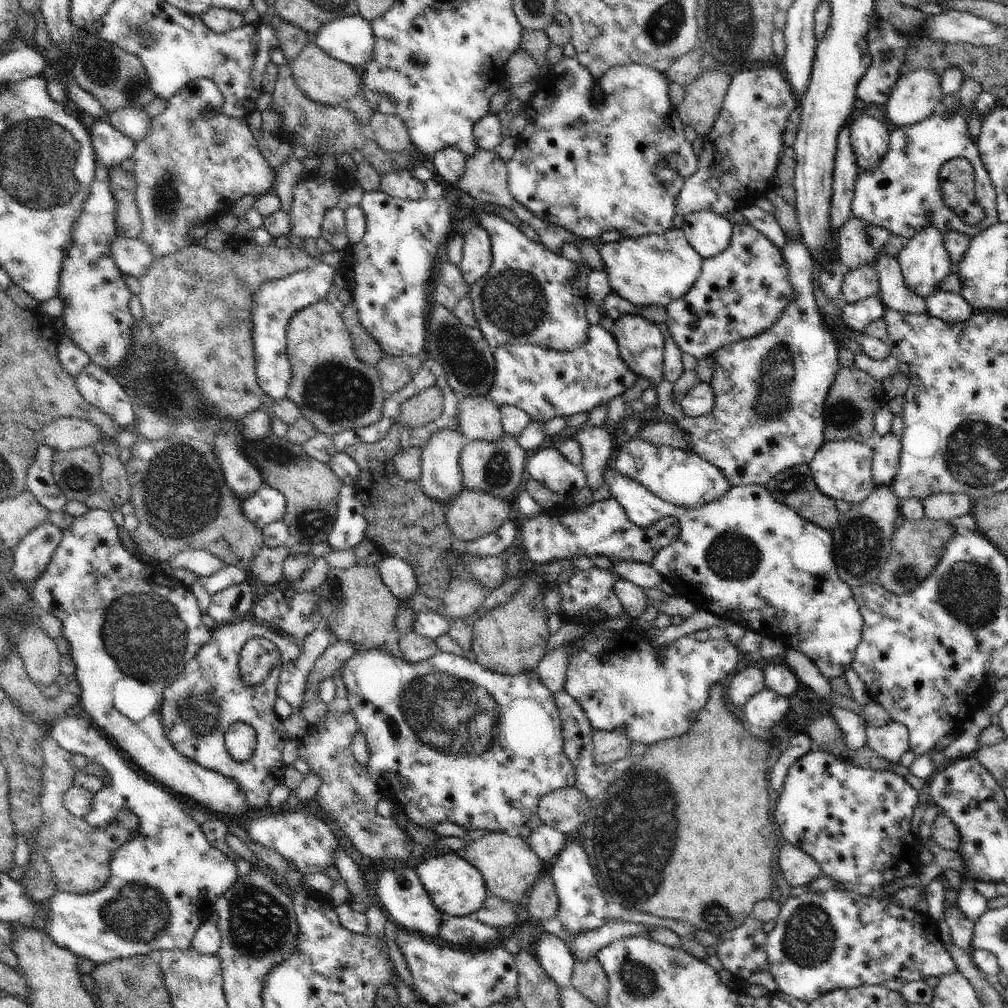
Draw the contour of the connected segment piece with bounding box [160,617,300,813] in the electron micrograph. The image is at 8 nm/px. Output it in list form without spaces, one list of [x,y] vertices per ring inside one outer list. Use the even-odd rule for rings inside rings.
[[[245,617],[213,629],[208,644],[200,648],[200,652],[192,657],[176,680],[164,688],[160,714],[164,732],[172,746],[184,758],[196,762],[202,768],[236,780],[246,794],[246,802],[252,813],[267,811],[268,798],[273,788],[284,779],[286,766],[282,754],[289,736],[283,719],[275,711],[276,689],[284,664],[294,662],[298,656],[300,650],[287,636],[279,634],[276,628]],[[256,636],[274,642],[279,648],[280,660],[262,684],[250,686],[241,680],[239,662],[244,645]],[[236,722],[250,724],[257,734],[256,748],[244,762],[236,762],[225,744],[224,736]]]

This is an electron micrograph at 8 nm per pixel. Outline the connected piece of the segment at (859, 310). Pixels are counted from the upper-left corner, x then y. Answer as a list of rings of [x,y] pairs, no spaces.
[[[874,295],[859,301],[848,303],[842,309],[842,322],[859,334],[864,334],[865,328],[875,320],[885,315],[885,305],[879,295]]]

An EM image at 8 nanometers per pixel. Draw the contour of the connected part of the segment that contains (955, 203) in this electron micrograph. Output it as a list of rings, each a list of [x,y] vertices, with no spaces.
[[[956,157],[942,164],[938,176],[946,208],[970,226],[977,226],[986,217],[976,198],[974,171],[966,157]]]

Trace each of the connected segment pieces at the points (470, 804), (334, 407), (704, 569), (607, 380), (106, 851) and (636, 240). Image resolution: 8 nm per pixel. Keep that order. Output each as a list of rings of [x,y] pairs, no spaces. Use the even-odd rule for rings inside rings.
[[[374,648],[355,652],[352,658],[343,664],[339,673],[348,691],[348,702],[350,702],[360,731],[364,733],[367,742],[366,753],[362,755],[368,759],[368,766],[365,769],[372,776],[372,780],[376,780],[381,796],[392,801],[418,828],[431,830],[434,824],[452,822],[468,831],[514,833],[527,824],[530,816],[537,812],[538,805],[545,794],[564,787],[574,787],[576,772],[564,750],[562,720],[560,720],[560,713],[554,702],[554,693],[538,680],[536,671],[516,674],[516,676],[492,672],[487,668],[482,668],[476,661],[471,662],[466,657],[454,656],[454,654],[445,652],[438,652],[432,658],[418,664],[410,664],[401,656],[397,657],[384,648]]]
[[[318,301],[296,312],[288,322],[286,330],[287,355],[292,365],[292,382],[288,386],[288,400],[301,410],[302,416],[312,422],[317,433],[336,436],[344,430],[358,430],[376,424],[383,413],[385,394],[381,386],[377,368],[362,362],[354,353],[352,336],[344,324],[341,310],[337,304]]]
[[[606,468],[606,472],[604,472],[604,484],[608,485],[611,496],[622,504],[622,508],[624,508],[628,520],[636,524],[638,528],[648,528],[648,526],[656,524],[656,522],[664,516],[674,516],[674,518],[677,518],[678,522],[680,522],[680,534],[676,537],[676,540],[673,540],[672,544],[669,544],[666,548],[661,548],[660,552],[656,553],[656,558],[654,558],[651,564],[656,569],[656,572],[662,576],[663,580],[674,587],[676,596],[682,596],[690,600],[692,604],[695,604],[698,611],[706,611],[710,614],[714,614],[714,616],[718,616],[721,620],[730,620],[740,626],[744,626],[748,633],[756,633],[763,638],[771,638],[773,641],[780,641],[785,647],[800,650],[800,652],[803,652],[814,662],[818,670],[828,680],[844,677],[844,673],[850,670],[855,648],[858,646],[863,634],[863,616],[860,614],[859,606],[854,598],[852,589],[838,576],[833,557],[834,541],[831,533],[816,526],[813,522],[806,520],[788,505],[776,500],[775,497],[768,492],[768,489],[762,485],[740,485],[731,487],[730,490],[726,492],[726,495],[720,497],[718,500],[714,500],[714,502],[704,504],[702,508],[682,508],[666,502],[662,500],[662,498],[658,498],[658,496],[654,496],[644,484],[640,484],[636,482],[636,480],[628,478],[628,476],[622,476],[616,468]]]
[[[590,325],[587,330],[587,339],[584,344],[570,352],[560,352],[551,348],[542,348],[533,344],[501,344],[500,348],[493,352],[496,365],[496,374],[490,388],[489,397],[494,404],[500,406],[516,406],[530,416],[531,420],[546,422],[556,416],[574,416],[582,412],[590,412],[596,406],[610,404],[616,396],[620,396],[632,388],[638,380],[638,376],[624,364],[620,356],[618,344],[611,332],[598,325]]]
[[[45,726],[46,735],[42,741],[42,784],[43,790],[40,796],[44,824],[36,834],[36,846],[40,846],[40,852],[44,853],[50,872],[52,872],[52,886],[57,891],[71,892],[72,894],[92,894],[100,890],[110,880],[110,860],[116,850],[132,840],[139,832],[140,820],[132,812],[124,812],[124,822],[112,820],[106,828],[97,828],[84,820],[74,816],[64,804],[63,796],[72,786],[74,774],[78,769],[73,765],[72,757],[60,744],[56,744],[49,735],[50,727]]]
[[[675,228],[661,235],[622,237],[601,245],[599,253],[610,288],[634,306],[667,307],[672,304],[672,301],[684,296],[698,280],[705,259],[688,244],[682,229]]]

